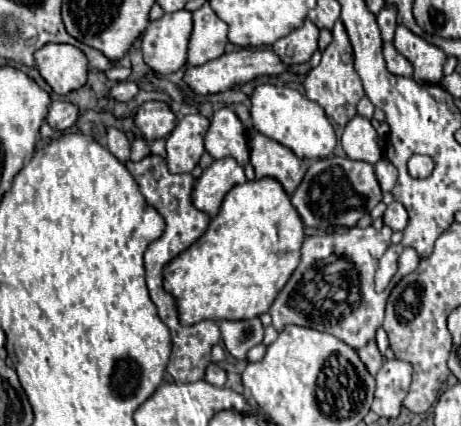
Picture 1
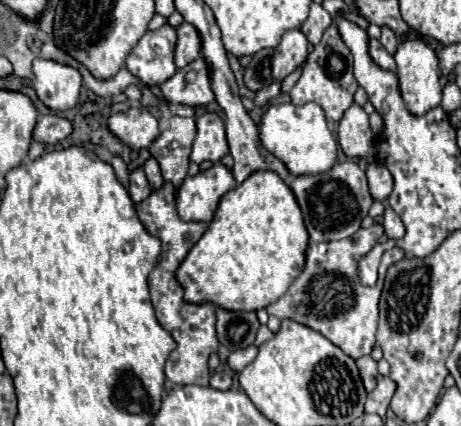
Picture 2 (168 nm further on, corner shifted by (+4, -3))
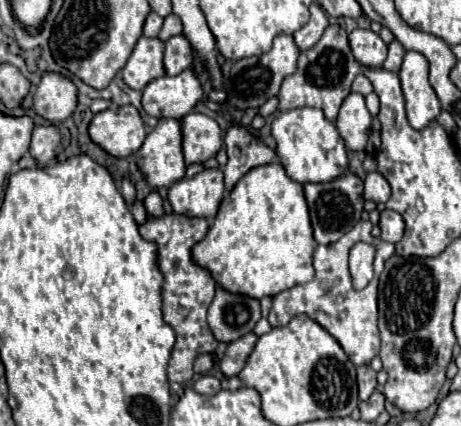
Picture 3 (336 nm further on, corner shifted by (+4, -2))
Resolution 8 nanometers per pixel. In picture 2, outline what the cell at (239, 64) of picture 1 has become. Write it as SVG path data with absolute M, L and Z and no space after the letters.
M203 58L189 62L185 68L177 70L173 78L163 82L161 96L169 104L187 104L187 106L205 106L215 100L211 92L209 68Z

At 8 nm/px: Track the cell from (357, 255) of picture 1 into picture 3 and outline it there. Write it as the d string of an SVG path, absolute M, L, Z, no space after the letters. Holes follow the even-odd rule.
M359 221L349 233L345 233L337 243L333 245L319 245L313 253L313 265L315 265L315 283L311 285L295 285L287 291L281 291L273 297L273 307L269 313L271 327L283 327L287 325L295 315L305 313L309 319L319 323L329 335L337 339L337 343L347 353L349 361L353 365L371 363L371 359L379 353L379 329L378 329L378 283L379 275L383 271L385 261L395 253L393 243L385 243L381 239L375 239L371 235L371 221ZM355 243L373 243L377 247L375 255L375 277L373 281L363 289L355 291L351 285L351 275L347 267L349 249Z

